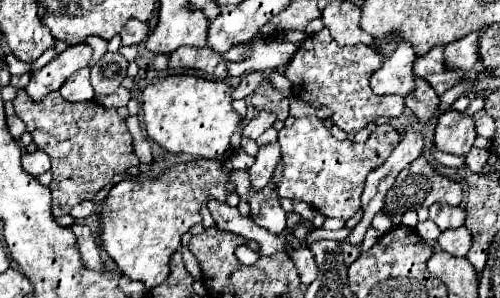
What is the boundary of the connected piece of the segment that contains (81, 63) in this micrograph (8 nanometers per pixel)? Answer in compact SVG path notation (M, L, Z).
M71 45L63 53L59 53L55 59L51 59L43 69L31 73L31 81L27 85L27 93L33 101L43 101L45 95L59 91L61 85L81 67L87 67L91 59L91 47Z

